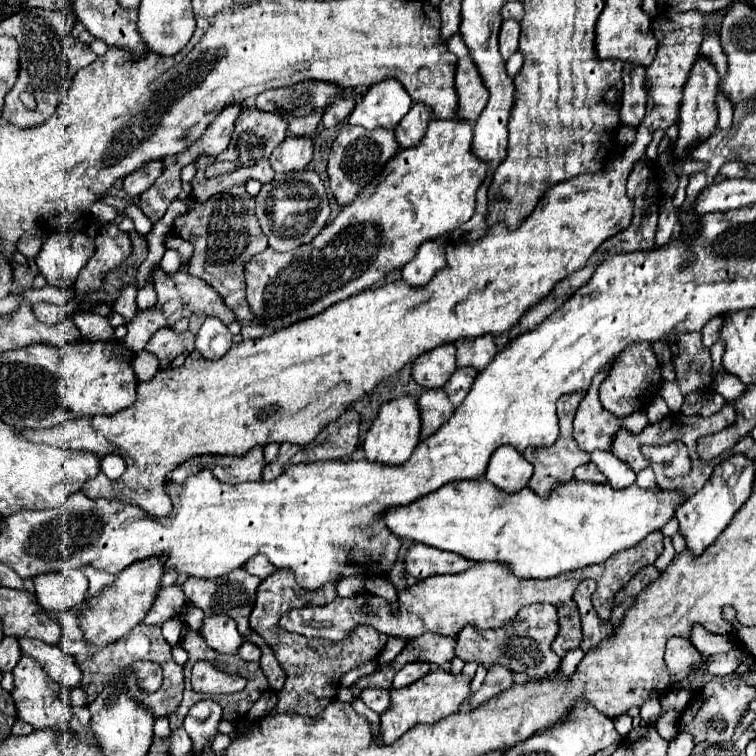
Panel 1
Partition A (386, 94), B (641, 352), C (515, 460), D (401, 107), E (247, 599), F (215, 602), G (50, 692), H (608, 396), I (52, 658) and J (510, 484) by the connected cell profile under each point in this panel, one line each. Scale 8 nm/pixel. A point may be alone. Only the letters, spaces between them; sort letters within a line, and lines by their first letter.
A D
B H
C J
E F
G
I

